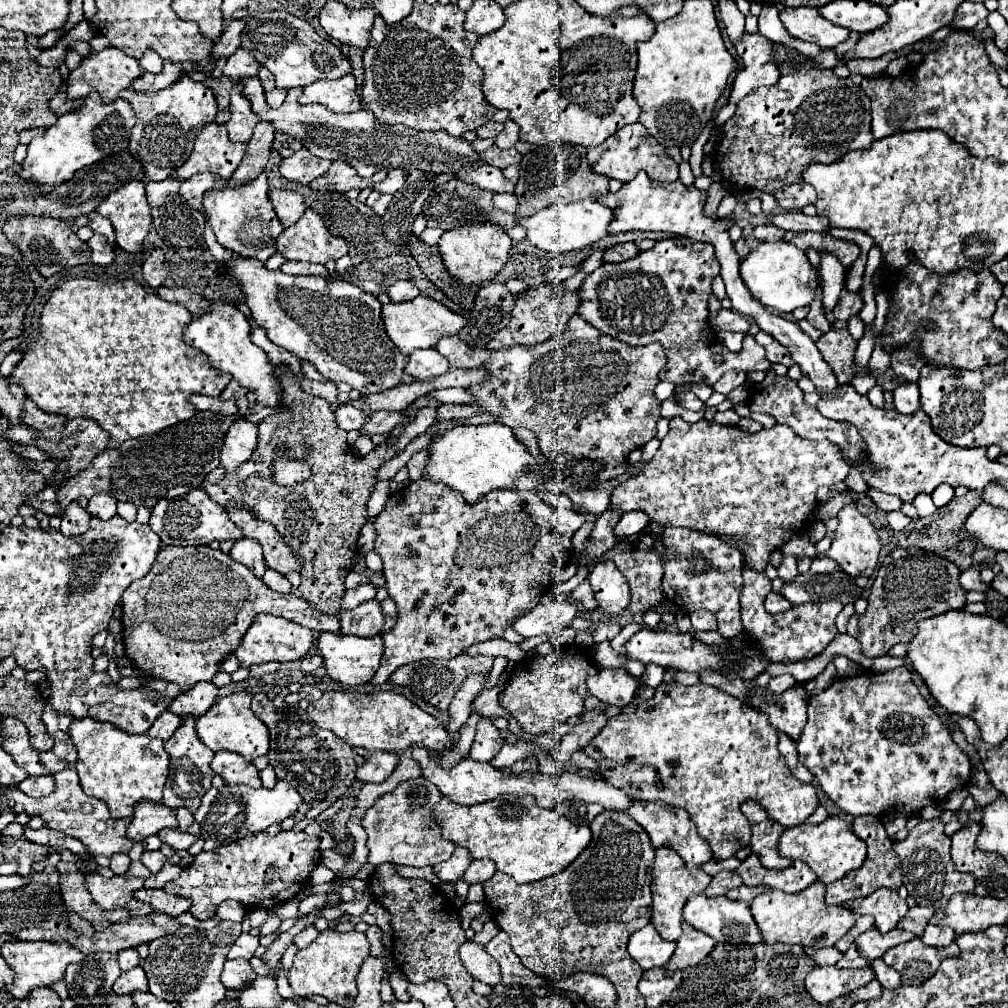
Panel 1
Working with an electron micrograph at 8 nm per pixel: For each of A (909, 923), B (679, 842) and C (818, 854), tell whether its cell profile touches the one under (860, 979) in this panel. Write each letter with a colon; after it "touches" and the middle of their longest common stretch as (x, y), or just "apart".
A: apart
B: apart
C: apart

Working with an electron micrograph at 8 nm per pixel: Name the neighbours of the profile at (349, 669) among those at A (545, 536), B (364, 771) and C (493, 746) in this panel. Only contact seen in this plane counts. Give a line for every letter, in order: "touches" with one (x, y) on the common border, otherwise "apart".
A: touches (381, 657)
B: apart
C: apart

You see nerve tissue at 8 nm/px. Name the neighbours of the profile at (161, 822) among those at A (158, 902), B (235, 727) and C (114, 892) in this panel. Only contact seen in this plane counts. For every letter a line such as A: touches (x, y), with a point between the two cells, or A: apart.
A: apart
B: apart
C: apart

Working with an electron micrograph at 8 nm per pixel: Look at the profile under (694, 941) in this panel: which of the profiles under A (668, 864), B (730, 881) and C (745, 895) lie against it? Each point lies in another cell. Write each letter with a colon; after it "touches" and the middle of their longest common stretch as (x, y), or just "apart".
A: touches (681, 930)
B: apart
C: apart

